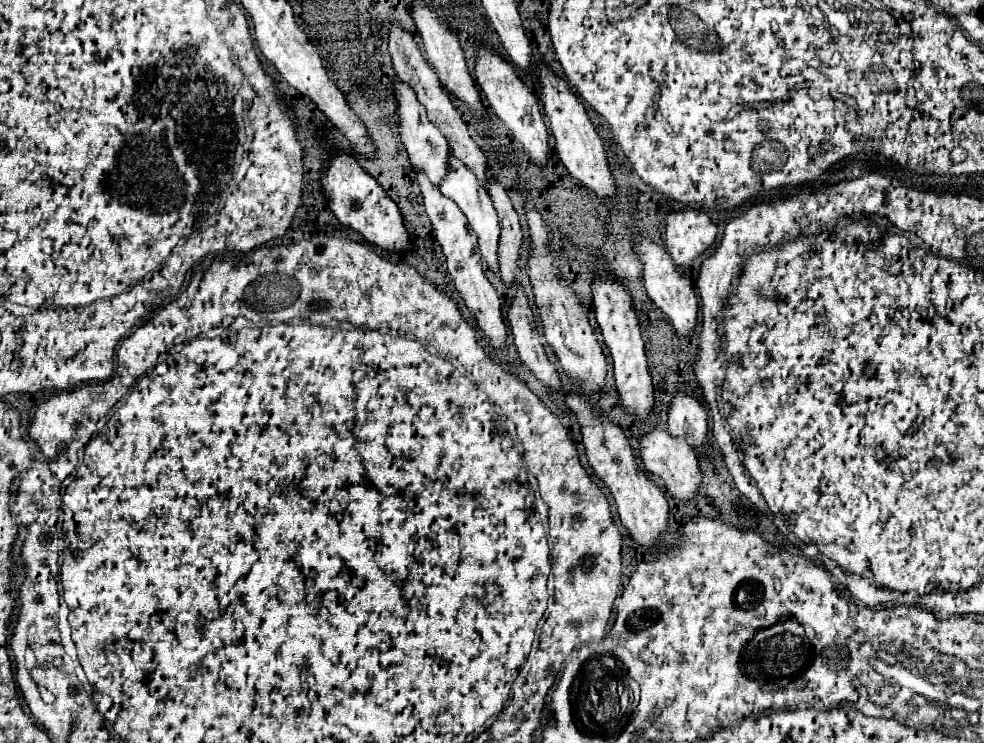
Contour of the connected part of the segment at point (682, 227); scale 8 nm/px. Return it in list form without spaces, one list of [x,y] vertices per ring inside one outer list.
[[[697,209],[671,211],[665,219],[665,241],[677,265],[689,265],[697,255],[713,245],[717,227],[707,213]]]

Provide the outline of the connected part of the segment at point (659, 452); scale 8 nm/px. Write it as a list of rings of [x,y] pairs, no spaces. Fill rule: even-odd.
[[[657,425],[655,429],[651,429],[649,433],[639,437],[639,451],[641,451],[641,459],[645,463],[645,469],[651,471],[653,475],[661,477],[667,485],[667,491],[673,497],[687,501],[689,497],[693,497],[697,493],[697,487],[701,483],[701,471],[699,471],[695,451],[689,447],[689,443],[683,437],[673,437],[663,425]]]

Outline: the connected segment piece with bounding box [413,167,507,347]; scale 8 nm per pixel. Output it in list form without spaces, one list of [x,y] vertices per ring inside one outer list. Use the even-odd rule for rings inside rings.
[[[413,167],[413,173],[415,173],[417,181],[419,181],[425,211],[427,211],[427,215],[431,219],[433,229],[435,229],[435,237],[437,237],[439,245],[443,247],[443,253],[447,257],[447,271],[453,277],[459,295],[463,297],[467,309],[475,315],[475,319],[479,323],[479,329],[485,333],[489,343],[493,347],[501,347],[505,343],[507,335],[505,335],[505,323],[503,323],[503,315],[501,315],[499,295],[491,287],[489,279],[485,277],[485,273],[481,269],[481,255],[479,255],[479,249],[477,249],[477,237],[475,237],[473,229],[469,229],[467,217],[463,215],[463,211],[451,199],[443,197],[439,193],[439,189],[433,187],[433,183],[427,179],[427,175],[421,169]]]

